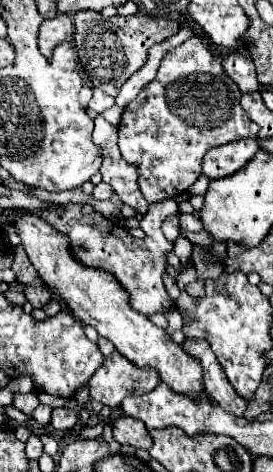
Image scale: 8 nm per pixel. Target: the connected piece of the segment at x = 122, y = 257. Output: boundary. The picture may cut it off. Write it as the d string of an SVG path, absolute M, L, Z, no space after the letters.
M174 199L156 201L150 205L148 213L142 219L142 229L146 233L144 239L134 239L124 229L116 227L112 221L96 213L90 205L64 205L64 207L52 205L52 209L34 211L34 213L70 239L72 255L80 263L88 267L100 265L104 271L110 271L112 275L116 275L116 279L124 283L124 289L130 293L130 303L136 311L140 311L142 315L154 315L154 313L168 313L178 309L176 301L170 299L170 295L166 293L166 287L162 281L162 275L166 273L166 267L168 267L166 255L174 249L174 245L164 237L160 229L166 217L178 215L178 205Z

